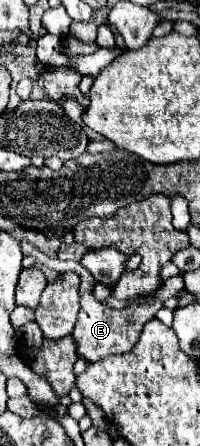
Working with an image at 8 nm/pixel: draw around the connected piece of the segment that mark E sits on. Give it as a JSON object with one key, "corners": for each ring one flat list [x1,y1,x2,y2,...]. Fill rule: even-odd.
{"corners":[[22,242,22,254,24,254,24,256,32,256,32,258,36,260,36,264,46,264,46,266,50,266,52,270,59,274,76,272,76,274,80,274,80,278,84,278,82,286,80,286,80,312,78,312,78,322,76,322,76,326,74,326,72,336,74,336,74,340,78,342,78,354,84,356,84,358,90,360,90,362,98,362,100,358,106,358,108,354,124,354,124,352,132,350,132,348,136,346,140,334,142,334,142,326,144,326,148,320,156,318,156,312,162,308,162,302,160,302,160,300,152,300,150,304,148,304,148,302,140,302,140,300,146,300,146,298,148,298,146,294,142,294,142,296,136,296,126,308,116,310,116,308,112,308,112,306,108,306,108,304,104,304,104,302,100,302,100,300,94,298,94,292,92,292,92,290,94,290,96,280,94,280,77,261,62,261,58,260,58,258,52,260,52,258,48,258,46,254,42,254,40,250,32,248,28,242]]}

